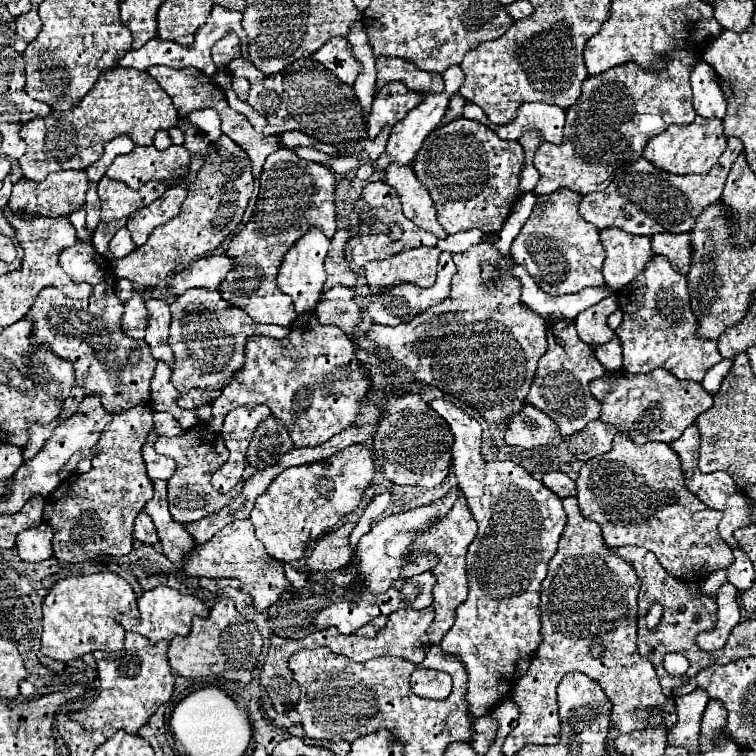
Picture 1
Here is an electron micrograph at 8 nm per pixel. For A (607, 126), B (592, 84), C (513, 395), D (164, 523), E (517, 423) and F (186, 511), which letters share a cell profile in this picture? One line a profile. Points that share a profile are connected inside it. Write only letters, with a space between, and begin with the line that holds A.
A B
C
D
E
F

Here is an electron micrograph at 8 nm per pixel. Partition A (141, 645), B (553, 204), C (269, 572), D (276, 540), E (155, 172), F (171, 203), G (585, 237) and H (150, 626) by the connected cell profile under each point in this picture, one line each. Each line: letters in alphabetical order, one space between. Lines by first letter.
A
B G
C
D
E
F
H

